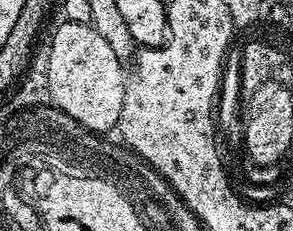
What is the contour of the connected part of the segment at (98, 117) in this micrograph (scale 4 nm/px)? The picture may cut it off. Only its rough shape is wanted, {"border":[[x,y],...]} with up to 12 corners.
{"border":[[87,23],[49,42],[47,98],[91,133],[120,122],[125,64]]}

